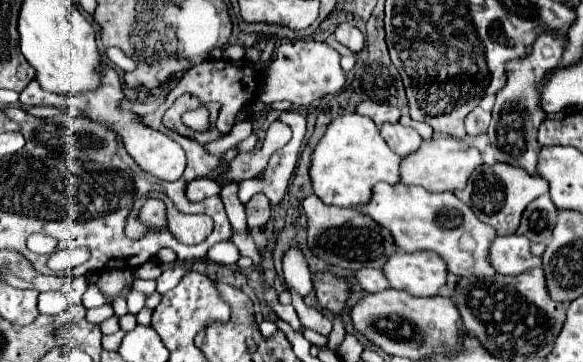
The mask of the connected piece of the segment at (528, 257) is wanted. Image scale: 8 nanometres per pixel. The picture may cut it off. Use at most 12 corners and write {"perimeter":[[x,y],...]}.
{"perimeter":[[497,236],[489,262],[499,274],[541,266],[525,236]]}

